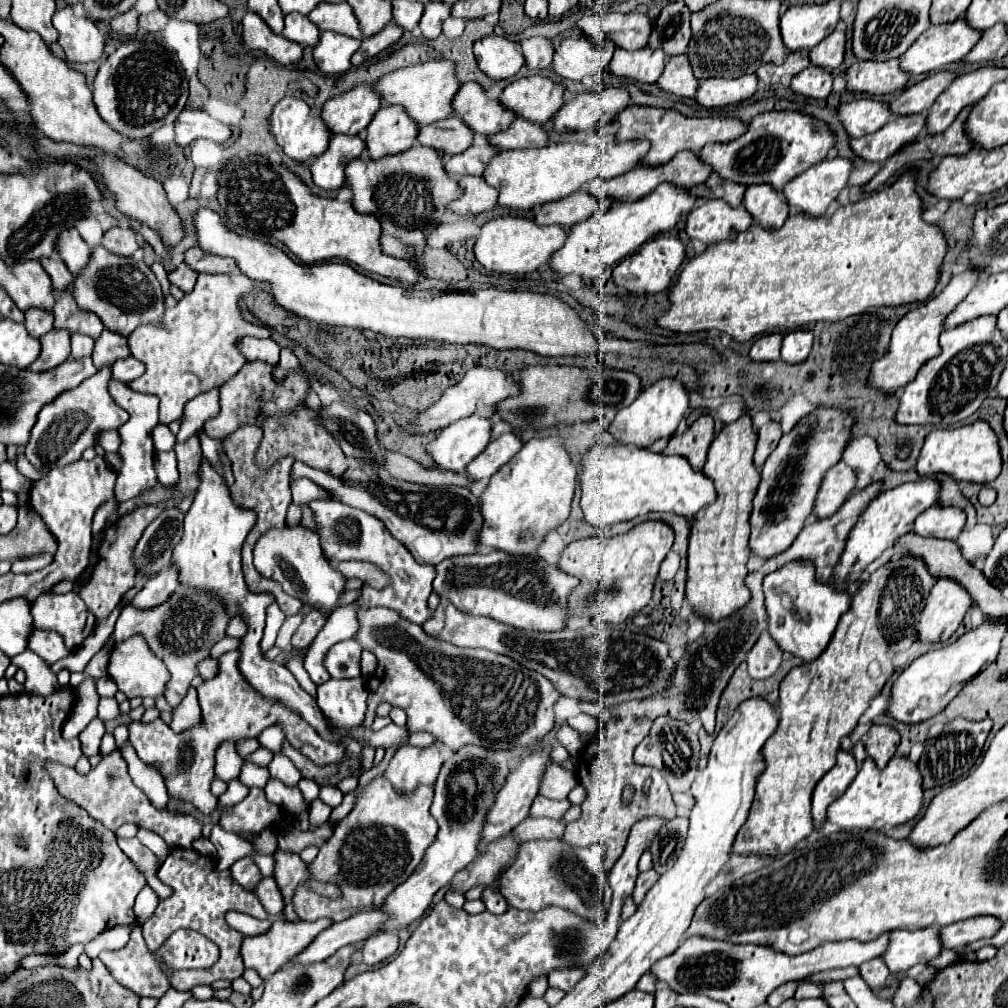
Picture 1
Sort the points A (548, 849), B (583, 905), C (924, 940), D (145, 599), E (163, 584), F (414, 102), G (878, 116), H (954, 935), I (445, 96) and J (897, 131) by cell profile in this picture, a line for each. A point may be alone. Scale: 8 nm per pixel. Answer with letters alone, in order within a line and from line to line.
A B
C
D E
F I
G
H
J

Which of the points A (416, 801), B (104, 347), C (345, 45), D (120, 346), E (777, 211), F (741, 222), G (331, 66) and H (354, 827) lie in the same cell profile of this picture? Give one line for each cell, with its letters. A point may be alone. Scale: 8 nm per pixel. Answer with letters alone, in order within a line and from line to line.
A H
B D
C G
E
F

